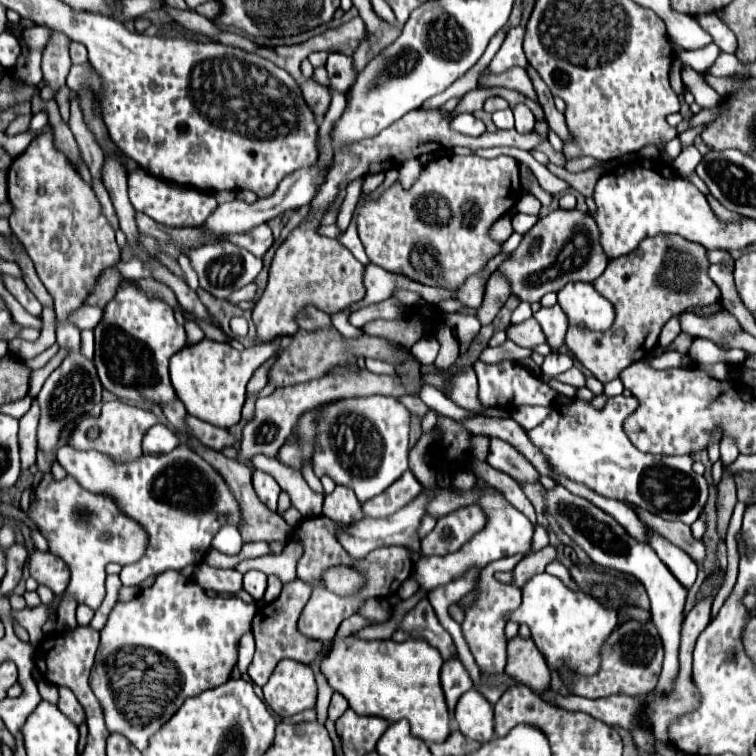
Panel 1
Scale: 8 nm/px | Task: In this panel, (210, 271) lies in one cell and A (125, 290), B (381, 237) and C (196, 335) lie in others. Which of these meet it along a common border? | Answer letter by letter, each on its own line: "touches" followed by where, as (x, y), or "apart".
A: apart
B: apart
C: apart

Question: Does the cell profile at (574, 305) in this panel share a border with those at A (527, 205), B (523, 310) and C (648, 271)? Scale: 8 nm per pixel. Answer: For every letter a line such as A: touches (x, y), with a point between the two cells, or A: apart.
A: apart
B: apart
C: touches (613, 310)

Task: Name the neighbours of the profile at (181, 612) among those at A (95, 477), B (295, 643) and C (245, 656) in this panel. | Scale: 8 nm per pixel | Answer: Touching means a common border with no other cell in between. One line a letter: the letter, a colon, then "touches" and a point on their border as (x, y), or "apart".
A: touches (169, 569)
B: touches (252, 619)
C: touches (242, 636)

